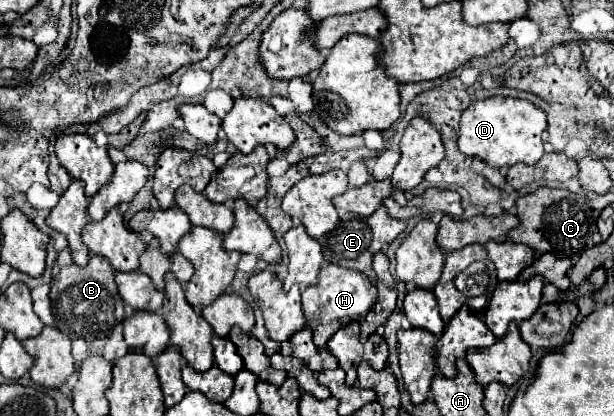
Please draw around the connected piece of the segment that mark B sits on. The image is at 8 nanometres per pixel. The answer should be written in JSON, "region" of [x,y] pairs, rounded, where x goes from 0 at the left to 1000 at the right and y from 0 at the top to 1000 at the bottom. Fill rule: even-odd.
{"region":[[[114,599],[98,603],[94,627],[98,656],[85,675],[85,738],[88,738],[88,786],[94,786],[114,815],[153,820],[176,810],[182,791],[202,772],[202,724],[186,680],[186,651],[176,623],[156,613],[143,627],[140,642],[130,642],[117,627]]]}

